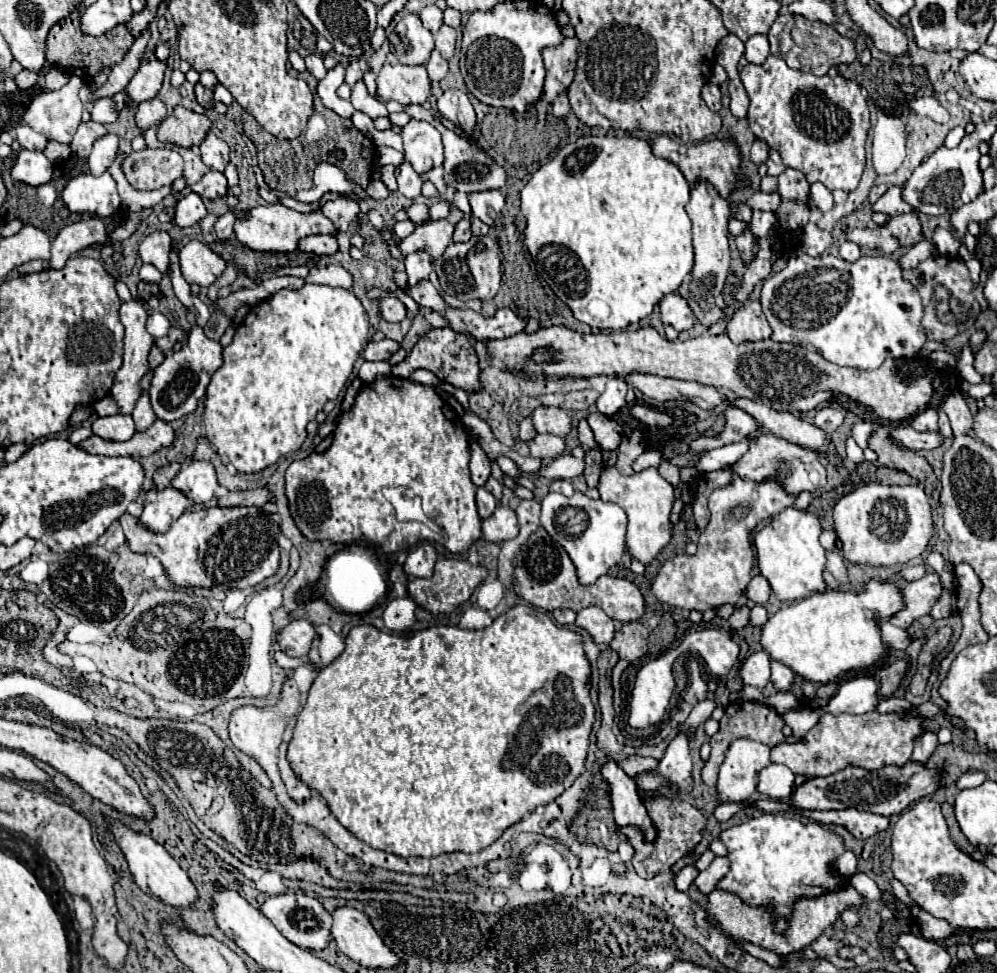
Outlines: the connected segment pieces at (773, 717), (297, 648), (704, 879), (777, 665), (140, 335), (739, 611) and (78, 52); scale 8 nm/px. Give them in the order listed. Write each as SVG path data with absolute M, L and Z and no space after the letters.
M738 700L738 702L732 702L728 708L726 708L726 714L724 718L720 720L720 730L714 734L714 746L712 746L712 754L702 770L702 780L708 784L708 786L716 786L718 782L718 770L720 770L720 764L724 760L724 752L728 750L730 742L734 738L740 738L740 736L746 736L746 738L756 738L760 742L768 742L770 738L784 738L782 734L782 726L784 726L784 720L782 716L760 704L760 702L750 702L750 700Z
M294 620L278 634L278 646L284 654L292 658L302 658L310 652L312 640L316 638L316 628L308 620Z
M714 858L714 862L704 872L698 874L694 884L700 888L702 894L710 894L728 872L730 872L730 860L728 858Z
M772 660L772 684L776 690L788 690L792 684L792 678L794 678L794 672L786 664Z
M128 300L122 302L120 306L120 322L126 330L126 338L124 338L124 364L118 372L118 382L114 382L114 390L112 390L112 398L118 402L120 414L132 414L136 398L140 394L140 378L142 374L146 374L146 354L150 352L150 346L154 344L154 338L146 332L146 318L148 318L148 310L144 308L144 304L140 300Z
M740 606L740 608L734 608L734 614L728 618L730 626L734 630L740 630L748 624L748 618L750 618L750 608L748 606Z
M80 2L70 16L62 18L60 22L56 22L48 34L46 40L46 62L50 64L60 64L60 68L64 68L68 74L80 76L84 82L92 80L94 74L98 74L104 66L114 66L118 64L126 52L130 50L130 46L134 44L134 36L126 30L126 25L114 27L104 36L88 36L80 30L80 16L86 10L84 2Z

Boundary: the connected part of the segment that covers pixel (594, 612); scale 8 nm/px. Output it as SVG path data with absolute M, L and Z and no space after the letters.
M588 606L578 612L576 626L588 630L596 644L608 646L614 638L614 620L600 608L600 606Z

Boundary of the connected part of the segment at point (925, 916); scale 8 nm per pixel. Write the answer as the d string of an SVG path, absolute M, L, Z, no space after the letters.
M912 908L912 914L916 916L916 920L920 922L920 930L922 930L922 936L928 938L928 940L942 940L954 932L962 934L962 932L970 932L970 930L954 930L946 920L938 920L934 918L932 914L928 914L926 910L922 908Z

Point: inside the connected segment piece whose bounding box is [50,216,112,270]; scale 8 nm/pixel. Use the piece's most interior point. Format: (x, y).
(86, 233)

